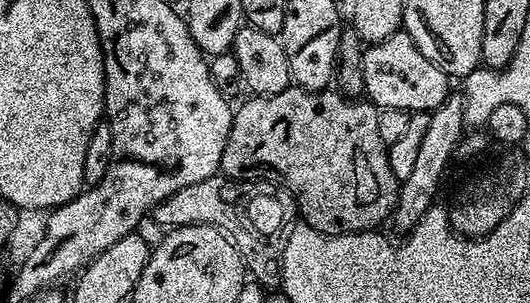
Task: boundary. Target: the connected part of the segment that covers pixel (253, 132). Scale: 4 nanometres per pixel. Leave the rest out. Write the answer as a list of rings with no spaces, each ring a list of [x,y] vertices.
[[[294,84],[276,94],[248,99],[240,110],[238,107],[234,111],[229,140],[219,161],[219,169],[226,177],[242,179],[246,175],[243,173],[254,166],[272,170],[295,197],[298,217],[325,235],[360,234],[362,230],[382,227],[382,222],[392,217],[401,182],[387,163],[387,146],[377,129],[379,110],[370,101],[352,100],[331,88],[312,92]]]

